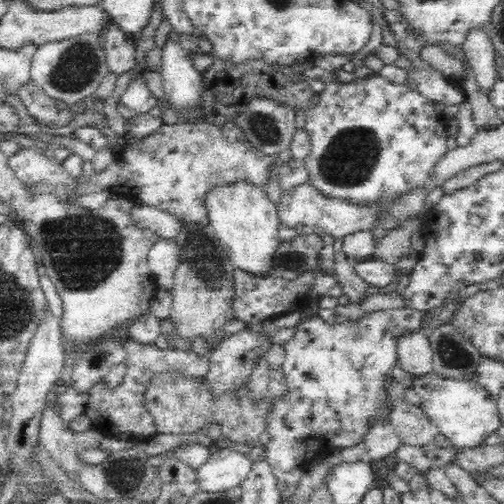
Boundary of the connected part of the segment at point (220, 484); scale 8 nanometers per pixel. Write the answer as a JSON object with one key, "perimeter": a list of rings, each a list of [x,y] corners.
{"perimeter":[[[224,448],[209,456],[198,469],[203,489],[217,491],[231,490],[240,485],[252,471],[255,461],[246,448]]]}

